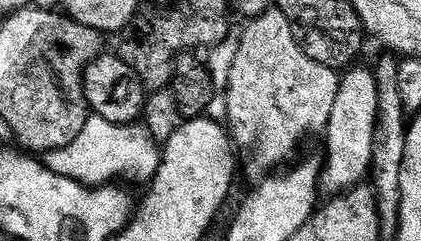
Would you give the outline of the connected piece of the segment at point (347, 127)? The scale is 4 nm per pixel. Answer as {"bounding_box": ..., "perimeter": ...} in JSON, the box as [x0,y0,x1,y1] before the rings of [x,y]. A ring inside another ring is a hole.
{"bounding_box":[320,69,379,196],"perimeter":[[[347,69],[341,75],[336,105],[332,107],[332,116],[324,131],[326,154],[324,153],[320,190],[326,196],[337,196],[359,185],[371,173],[373,164],[372,144],[379,103],[377,80],[373,69],[354,69]]]}

